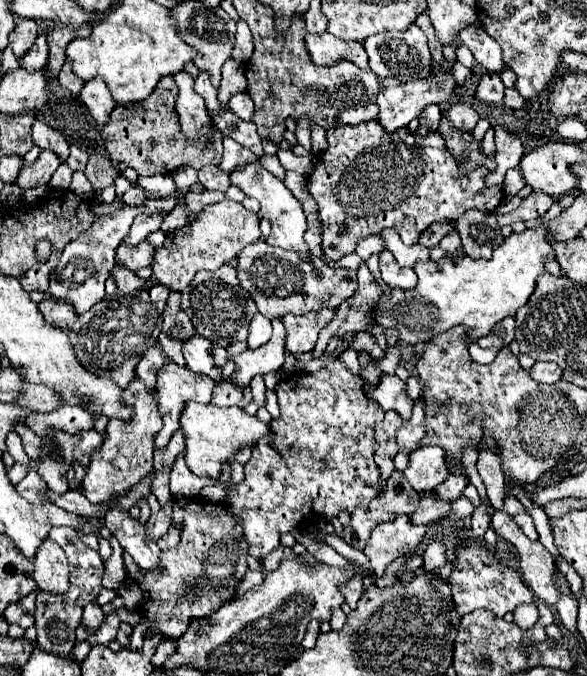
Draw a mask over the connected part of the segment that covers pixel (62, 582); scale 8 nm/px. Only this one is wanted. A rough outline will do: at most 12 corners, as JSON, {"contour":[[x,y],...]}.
{"contour":[[47,538],[37,548],[33,578],[53,594],[69,588],[67,558]]}

